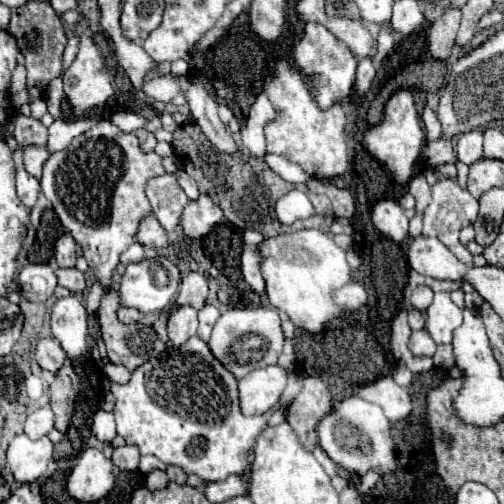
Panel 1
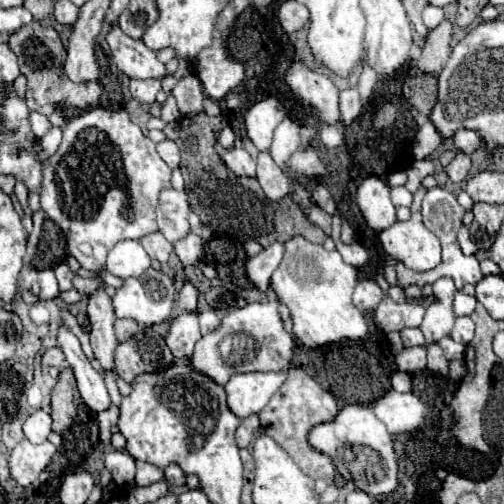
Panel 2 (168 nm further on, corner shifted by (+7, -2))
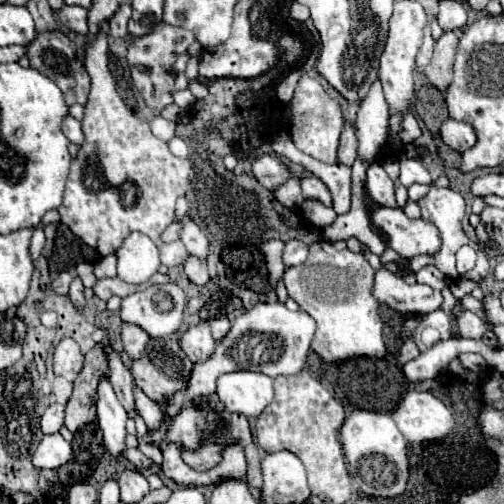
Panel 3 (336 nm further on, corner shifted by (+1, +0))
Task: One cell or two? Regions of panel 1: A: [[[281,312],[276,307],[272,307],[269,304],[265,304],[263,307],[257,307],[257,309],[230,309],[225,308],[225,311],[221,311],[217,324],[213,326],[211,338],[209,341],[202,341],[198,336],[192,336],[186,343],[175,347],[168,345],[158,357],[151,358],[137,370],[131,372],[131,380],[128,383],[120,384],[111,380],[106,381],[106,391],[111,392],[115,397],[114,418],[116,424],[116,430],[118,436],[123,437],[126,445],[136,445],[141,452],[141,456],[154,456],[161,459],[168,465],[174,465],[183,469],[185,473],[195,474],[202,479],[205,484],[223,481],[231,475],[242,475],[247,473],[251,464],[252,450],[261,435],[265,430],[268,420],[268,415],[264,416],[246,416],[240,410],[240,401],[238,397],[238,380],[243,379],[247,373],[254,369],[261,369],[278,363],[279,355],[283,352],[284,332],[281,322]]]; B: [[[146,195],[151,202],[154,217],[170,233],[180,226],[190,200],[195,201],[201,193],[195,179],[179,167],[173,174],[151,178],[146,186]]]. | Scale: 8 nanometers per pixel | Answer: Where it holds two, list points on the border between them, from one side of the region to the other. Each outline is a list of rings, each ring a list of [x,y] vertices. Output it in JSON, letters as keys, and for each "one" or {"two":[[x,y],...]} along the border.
{"A":{"two":[[207,342],[206,344],[210,352],[237,380]]},"B":{"two":[[173,174],[176,182],[190,199]]}}

